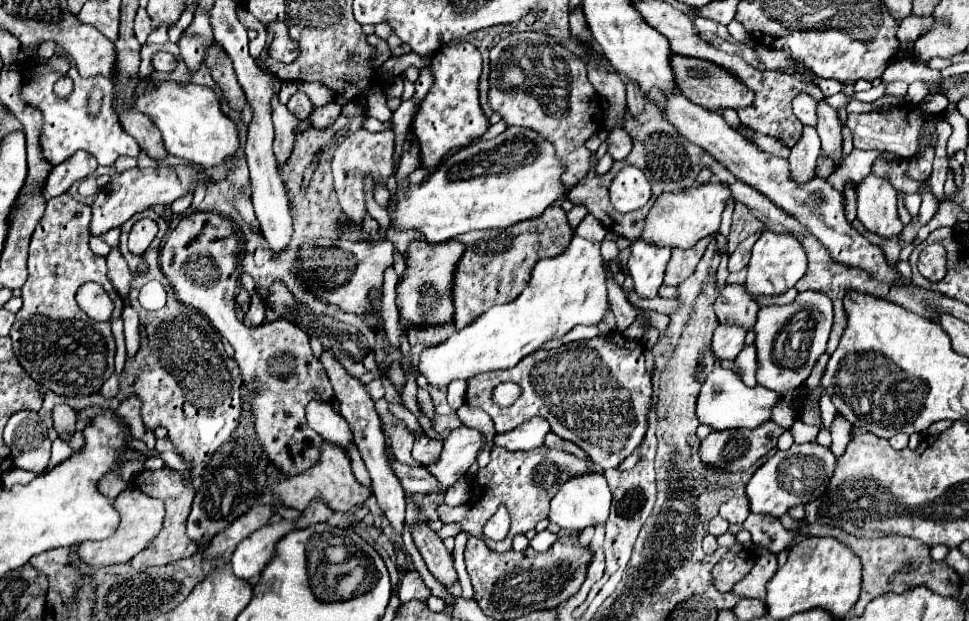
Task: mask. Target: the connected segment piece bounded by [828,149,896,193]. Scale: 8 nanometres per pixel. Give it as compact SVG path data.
M852 149L852 153L844 157L842 165L828 177L828 182L842 193L845 181L848 179L854 179L854 181L864 179L864 177L870 173L872 163L874 163L878 157L884 157L884 159L890 159L890 161L896 159L894 153L858 151L858 149Z

